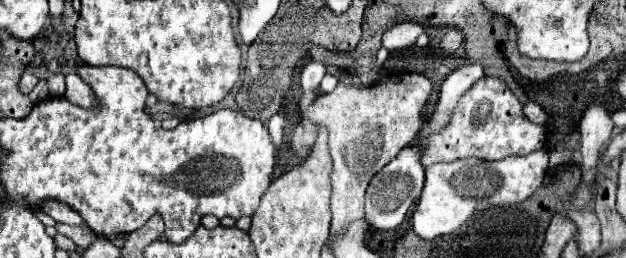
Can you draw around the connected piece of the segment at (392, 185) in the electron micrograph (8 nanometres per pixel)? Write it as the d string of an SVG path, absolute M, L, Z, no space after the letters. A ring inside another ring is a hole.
M406 146L400 150L400 154L386 164L380 172L374 174L374 178L368 184L366 190L366 222L372 228L378 230L396 230L404 218L408 208L420 198L422 186L424 186L424 168L422 168L422 146Z

